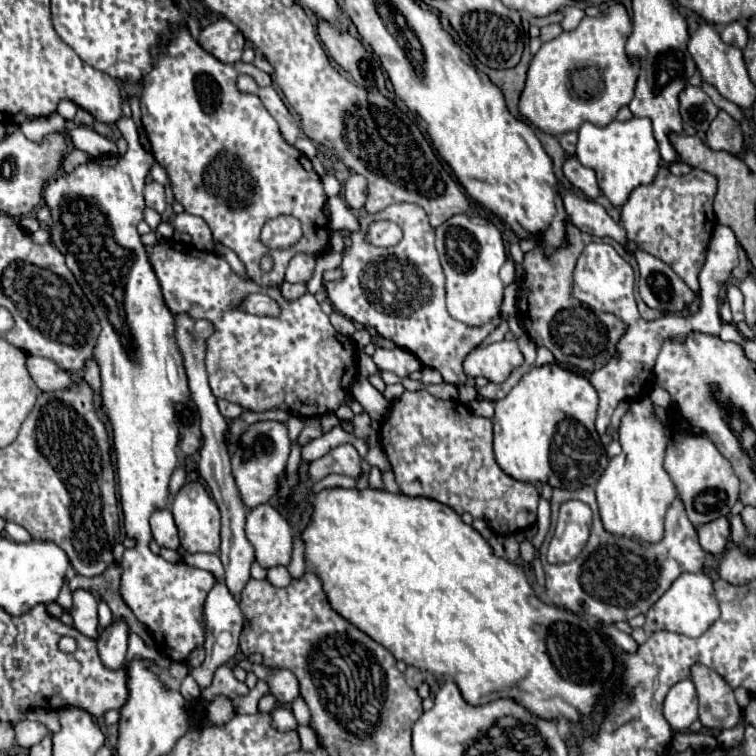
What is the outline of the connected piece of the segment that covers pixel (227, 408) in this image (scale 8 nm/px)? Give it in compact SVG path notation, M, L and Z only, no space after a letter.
M219 400L219 412L221 412L227 420L233 420L233 418L237 418L237 416L243 414L243 410L241 410L237 404L231 404L231 402L227 402L227 400Z

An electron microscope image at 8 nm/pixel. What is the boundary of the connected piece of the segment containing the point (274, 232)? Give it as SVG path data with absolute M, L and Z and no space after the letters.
M277 216L273 220L269 220L263 230L261 230L261 242L275 250L283 250L283 248L291 248L299 242L299 238L303 236L301 232L301 222L293 216Z

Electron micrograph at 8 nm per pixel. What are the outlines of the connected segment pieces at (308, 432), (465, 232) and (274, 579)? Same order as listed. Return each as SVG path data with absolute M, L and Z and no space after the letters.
M305 418L305 428L301 430L299 438L297 438L297 444L299 446L305 446L309 440L313 438L319 438L323 432L321 432L321 426L319 426L319 420L317 418Z
M457 214L439 226L435 236L435 246L445 272L449 314L467 326L487 324L499 314L505 290L505 284L499 278L499 270L507 260L501 232L481 216Z
M275 566L275 568L269 568L267 580L271 580L271 584L275 586L287 586L291 582L291 576L285 566Z

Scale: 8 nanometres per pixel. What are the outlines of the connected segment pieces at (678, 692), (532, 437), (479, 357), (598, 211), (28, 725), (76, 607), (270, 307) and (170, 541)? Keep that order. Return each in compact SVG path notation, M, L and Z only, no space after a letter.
M691 680L677 682L665 698L665 718L673 730L685 732L697 720L697 692Z
M557 364L533 368L531 372L523 374L519 384L507 394L507 398L495 402L495 458L499 468L519 482L531 484L545 484L549 482L551 488L565 488L565 490L581 490L585 486L595 486L599 476L609 464L609 456L605 446L601 444L599 454L599 434L595 430L599 398L595 388L585 376L573 374Z
M503 340L471 350L463 362L463 368L471 378L485 376L489 382L501 384L517 366L523 364L523 360L525 358L517 346L517 340Z
M563 190L563 202L565 210L571 218L571 222L581 230L591 236L601 236L601 238L613 238L619 244L627 244L627 234L625 228L617 222L611 220L611 216L605 212L603 206L599 206L593 200L581 198L573 194L571 190Z
M23 720L15 726L15 740L23 748L31 748L33 744L41 742L47 736L47 726L33 722L33 720Z
M75 590L73 592L73 606L71 606L71 616L75 620L75 628L89 636L89 638L97 638L97 598L89 592L89 590Z
M249 294L241 302L241 310L249 312L249 314L265 314L265 316L277 316L279 314L279 306L275 304L275 300L271 300L265 294Z
M159 510L155 512L155 516L151 516L151 530L153 530L153 538L161 548L171 548L171 550L179 550L179 534L173 522L173 514L171 510Z

